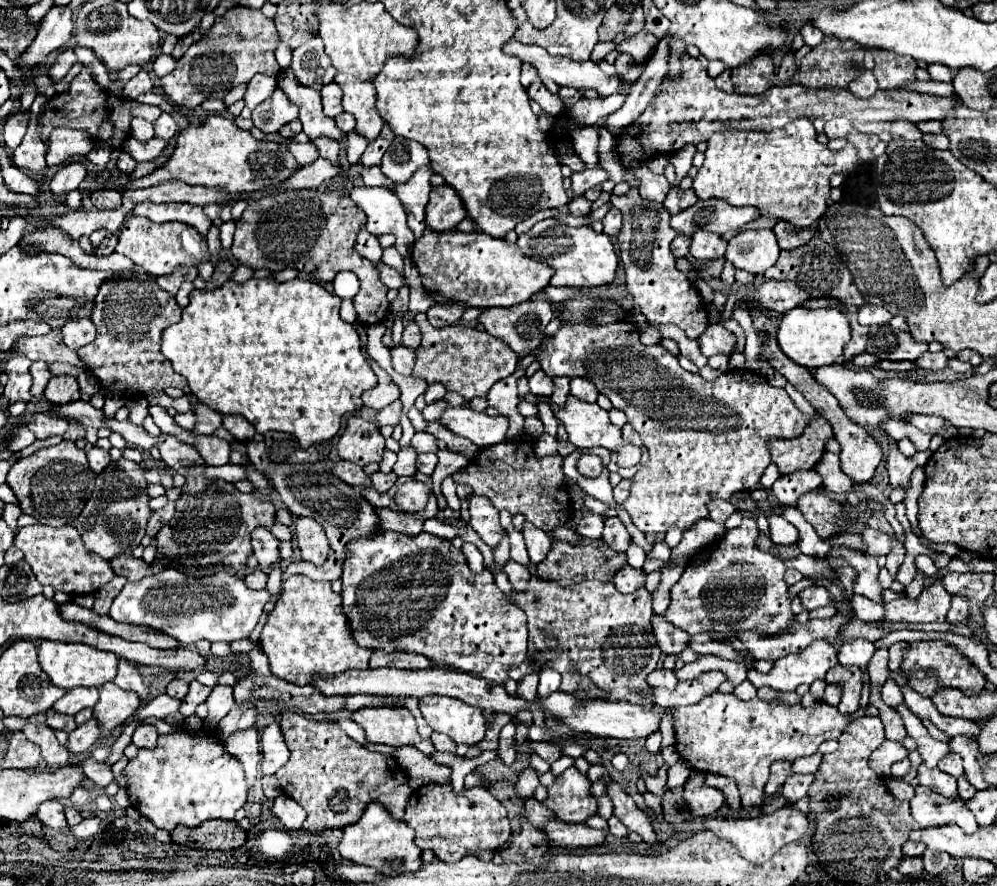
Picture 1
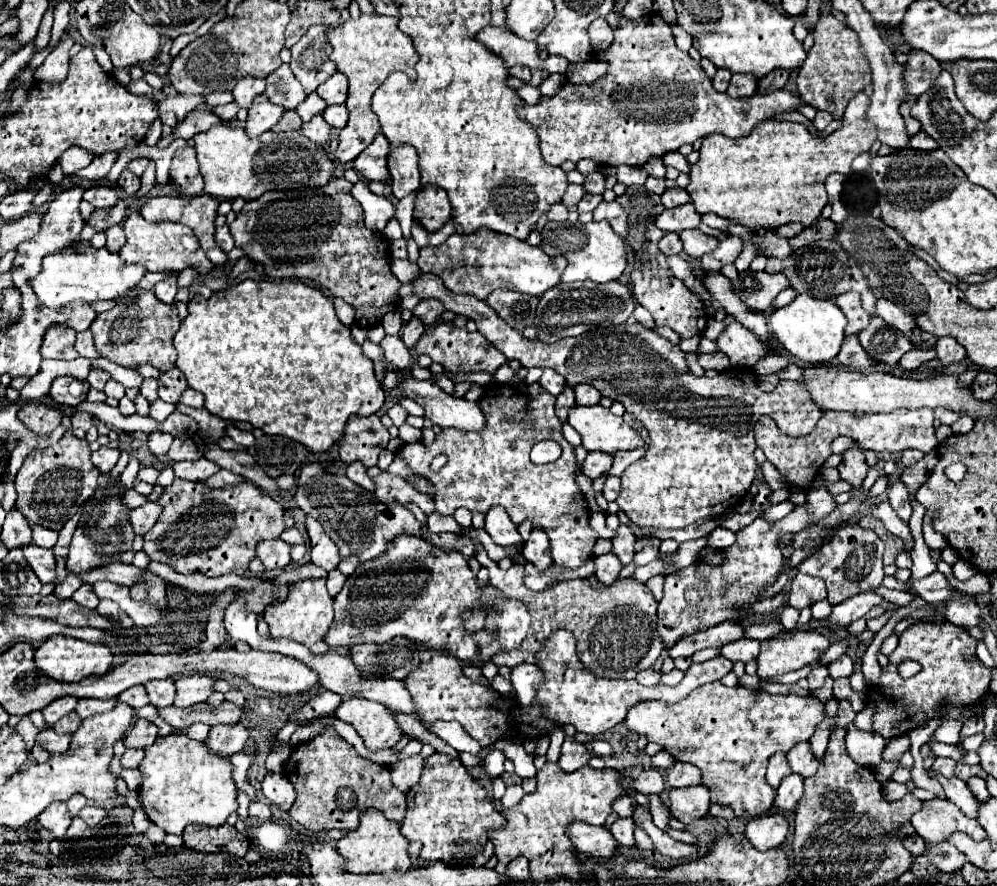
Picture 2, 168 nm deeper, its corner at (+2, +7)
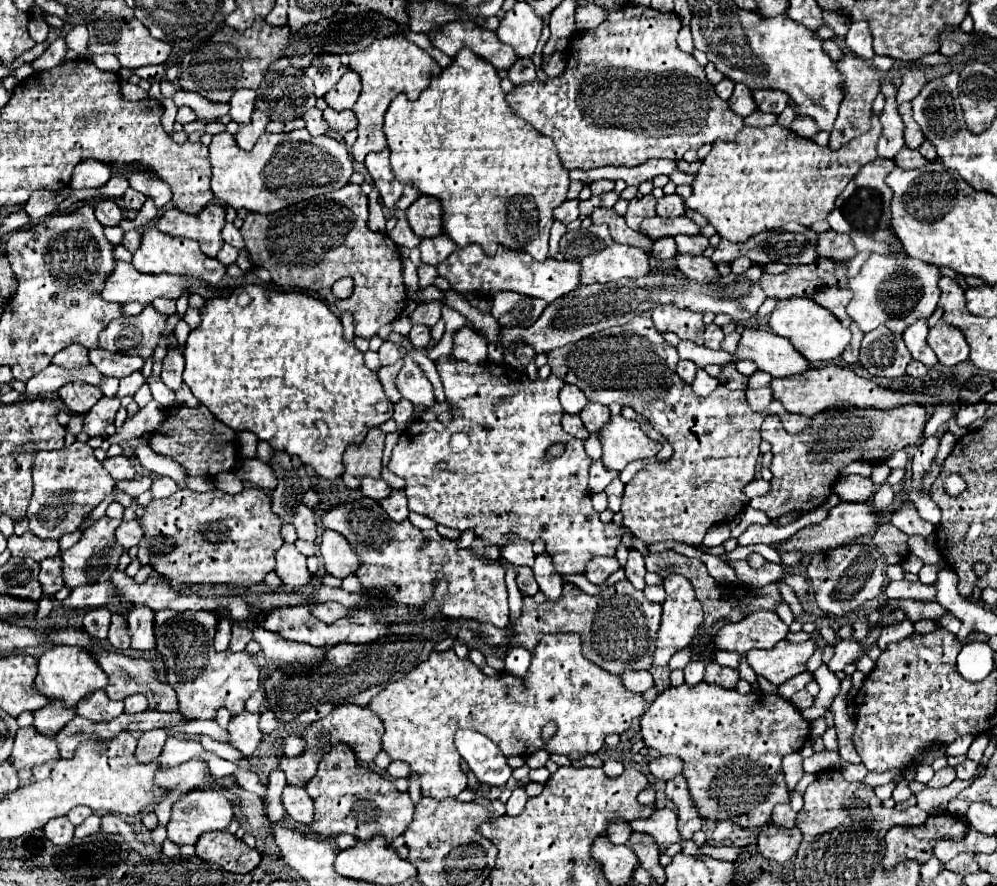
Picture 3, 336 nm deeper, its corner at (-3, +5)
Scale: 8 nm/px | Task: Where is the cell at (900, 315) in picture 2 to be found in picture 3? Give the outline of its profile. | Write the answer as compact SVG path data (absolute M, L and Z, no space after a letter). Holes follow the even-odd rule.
M918 320L918 322L914 322L912 326L906 328L902 338L904 338L906 348L912 354L912 358L920 360L924 366L932 368L938 362L938 358L936 358L934 350L926 344L926 336L928 336L928 322L926 320Z

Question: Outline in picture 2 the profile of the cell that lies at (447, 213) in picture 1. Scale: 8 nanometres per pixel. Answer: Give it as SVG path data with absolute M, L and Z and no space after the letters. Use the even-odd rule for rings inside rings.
M427 184L419 190L419 196L415 200L415 216L429 232L435 232L443 224L447 224L453 218L451 212L453 208L443 188Z

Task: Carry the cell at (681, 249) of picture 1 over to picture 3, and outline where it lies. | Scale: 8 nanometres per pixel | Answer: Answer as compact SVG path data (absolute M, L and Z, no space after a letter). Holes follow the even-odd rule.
M674 238L654 240L650 254L652 254L656 260L670 260L670 258L674 258L674 254L676 254L676 242L674 242Z

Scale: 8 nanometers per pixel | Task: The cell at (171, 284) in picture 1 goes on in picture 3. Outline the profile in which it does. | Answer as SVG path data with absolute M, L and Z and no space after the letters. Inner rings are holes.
M158 298L152 302L152 306L160 312L160 314L166 314L166 316L172 316L176 312L176 300L170 300L170 298Z

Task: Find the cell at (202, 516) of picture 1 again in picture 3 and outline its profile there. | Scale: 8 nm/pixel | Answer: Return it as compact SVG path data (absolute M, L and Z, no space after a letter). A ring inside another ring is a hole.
M178 488L172 496L162 500L152 500L146 506L142 520L144 536L138 544L138 562L142 566L152 566L156 572L166 576L176 590L178 586L234 586L238 590L250 590L262 584L266 574L274 572L274 552L284 544L280 538L282 518L272 514L270 498L264 490L244 488L240 494L214 492L192 492L188 488Z

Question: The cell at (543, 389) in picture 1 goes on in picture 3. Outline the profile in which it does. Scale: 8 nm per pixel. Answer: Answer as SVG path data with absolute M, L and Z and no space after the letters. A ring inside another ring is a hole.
M566 384L562 388L560 402L564 406L564 412L568 412L568 414L580 414L586 408L586 404L588 404L586 396L582 394L582 390L578 390L576 386L570 386L570 384Z

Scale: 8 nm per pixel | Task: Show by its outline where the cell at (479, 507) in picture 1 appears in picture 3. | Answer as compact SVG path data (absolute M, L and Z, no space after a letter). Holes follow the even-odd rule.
M510 542L508 546L504 546L502 550L502 558L506 564L510 566L534 566L534 552L532 552L532 544L530 542Z

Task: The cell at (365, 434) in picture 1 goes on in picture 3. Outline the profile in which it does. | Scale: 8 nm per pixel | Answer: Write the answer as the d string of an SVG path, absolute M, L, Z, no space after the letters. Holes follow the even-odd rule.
M380 428L370 430L366 440L360 446L348 446L344 454L344 484L348 488L360 488L364 476L380 478L382 476L382 452L384 452L386 434Z

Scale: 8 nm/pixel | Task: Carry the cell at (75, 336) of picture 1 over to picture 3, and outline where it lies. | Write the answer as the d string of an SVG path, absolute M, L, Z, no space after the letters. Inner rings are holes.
M102 348L90 350L90 362L98 368L100 374L112 376L118 380L132 372L142 370L144 366L144 358L128 356L128 354L110 354L108 350L102 350Z

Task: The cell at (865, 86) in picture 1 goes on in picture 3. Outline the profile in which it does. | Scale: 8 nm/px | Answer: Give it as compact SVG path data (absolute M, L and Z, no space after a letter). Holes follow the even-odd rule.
M872 116L872 130L850 140L840 150L830 150L814 144L808 138L796 136L778 124L764 128L742 128L738 138L724 142L716 140L710 154L702 160L692 182L688 208L700 212L716 234L730 242L746 242L750 236L764 230L776 230L786 222L812 226L828 218L834 210L834 200L858 170L876 160L876 142L882 126L878 116Z

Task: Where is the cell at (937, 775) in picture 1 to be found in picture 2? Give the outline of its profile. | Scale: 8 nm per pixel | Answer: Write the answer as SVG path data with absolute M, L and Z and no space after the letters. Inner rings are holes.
M927 770L927 774L931 776L931 778L935 778L941 786L943 786L943 790L945 790L945 794L947 794L947 798L951 800L951 802L955 802L967 816L971 816L971 818L977 818L977 800L975 800L975 796L969 792L969 788L967 788L967 784L963 782L963 780L959 780L959 778L945 778L945 776L937 776L937 772L933 772L933 770Z

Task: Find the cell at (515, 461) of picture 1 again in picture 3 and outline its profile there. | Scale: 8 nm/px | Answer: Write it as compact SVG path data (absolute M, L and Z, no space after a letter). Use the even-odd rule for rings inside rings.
M440 356L436 370L444 384L446 402L452 408L450 424L412 420L400 434L388 462L388 468L406 480L408 508L432 518L436 524L460 532L472 530L486 546L504 548L510 538L530 542L542 538L558 574L580 574L594 556L614 556L624 530L614 522L600 522L598 512L592 508L588 494L588 468L592 460L584 452L584 442L570 438L562 430L564 410L558 400L558 392L564 386L562 378L550 374L546 380L530 380L524 370L516 370L506 362L468 364L454 356ZM456 432L464 432L470 438L470 446L464 452L452 452L450 448L450 436ZM552 444L564 444L562 456L546 458L546 450ZM438 462L444 462L446 468L438 470Z

